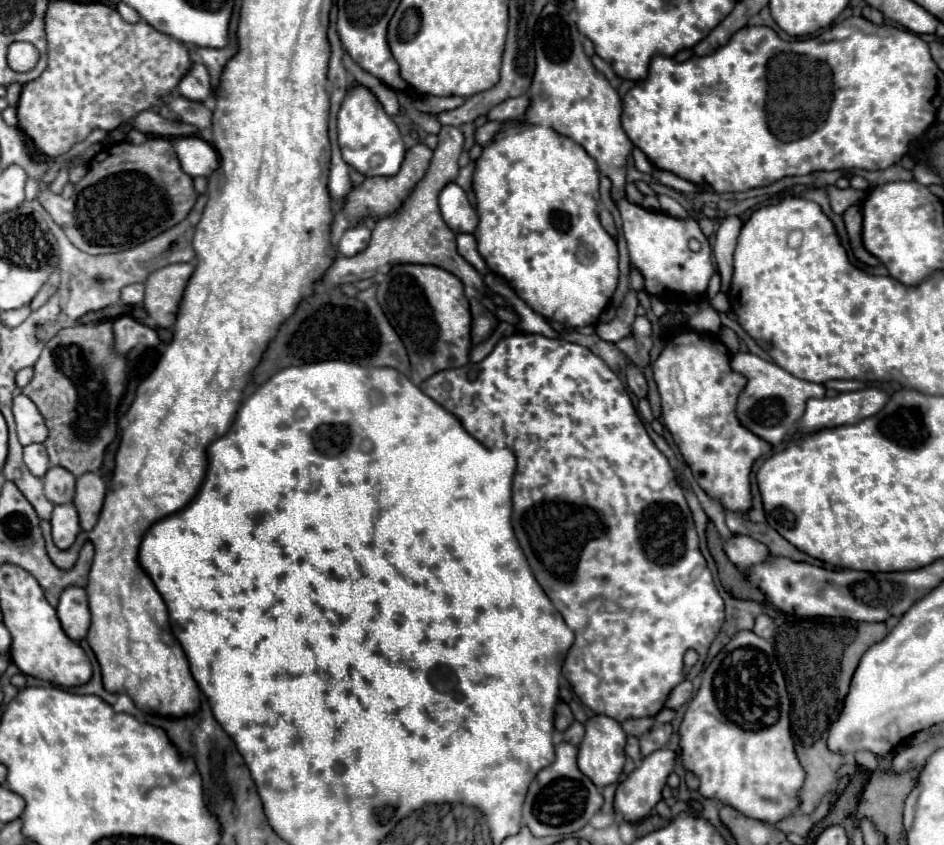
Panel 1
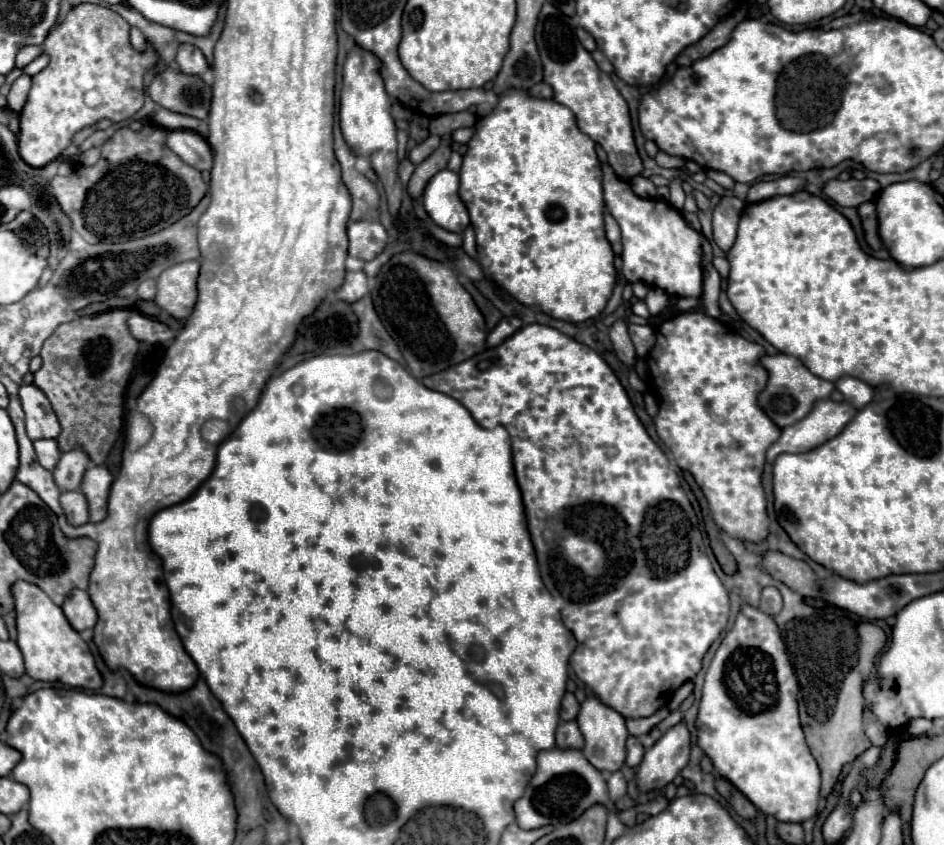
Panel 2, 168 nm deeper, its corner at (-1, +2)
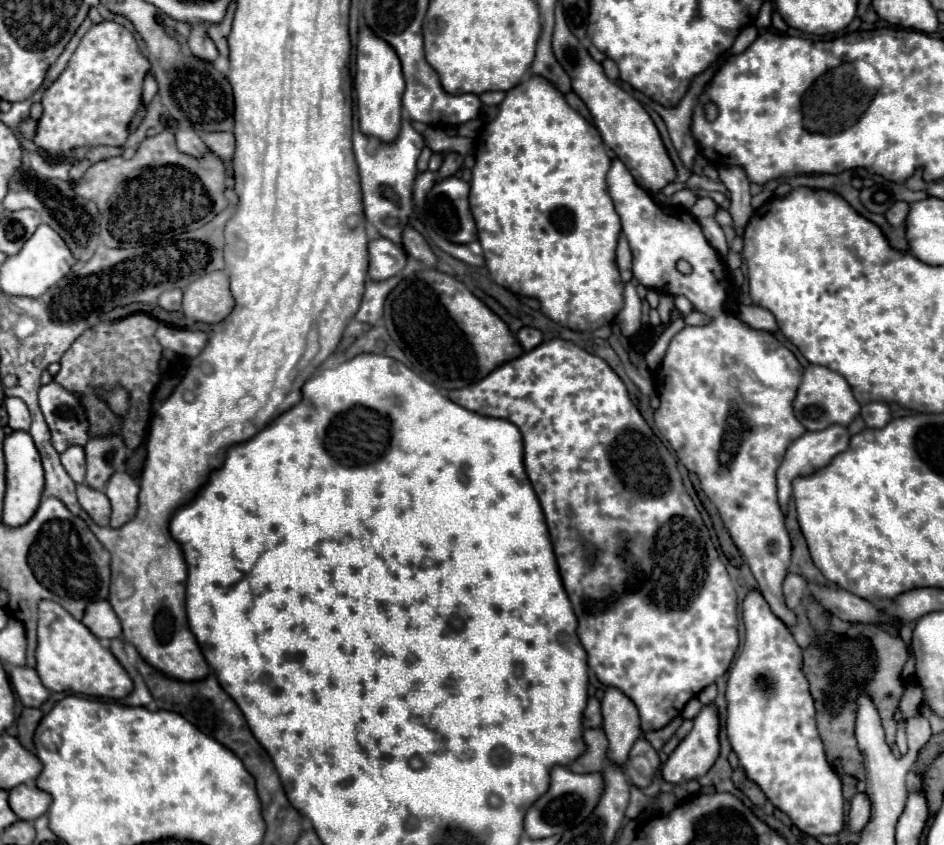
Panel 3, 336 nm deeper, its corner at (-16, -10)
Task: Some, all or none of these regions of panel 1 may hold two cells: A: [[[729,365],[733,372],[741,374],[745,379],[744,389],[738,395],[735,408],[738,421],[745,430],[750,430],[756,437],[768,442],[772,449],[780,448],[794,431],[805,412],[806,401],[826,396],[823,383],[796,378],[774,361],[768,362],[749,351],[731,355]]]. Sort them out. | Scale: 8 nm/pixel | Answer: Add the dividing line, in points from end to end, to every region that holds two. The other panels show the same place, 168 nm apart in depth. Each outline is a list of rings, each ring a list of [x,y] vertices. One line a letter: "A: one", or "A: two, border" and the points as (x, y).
A: one

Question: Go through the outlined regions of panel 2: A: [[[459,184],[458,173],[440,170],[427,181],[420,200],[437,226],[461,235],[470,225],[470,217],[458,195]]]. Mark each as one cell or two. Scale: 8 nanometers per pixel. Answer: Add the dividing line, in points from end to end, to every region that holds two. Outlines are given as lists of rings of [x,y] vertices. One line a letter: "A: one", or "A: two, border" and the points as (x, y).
A: one

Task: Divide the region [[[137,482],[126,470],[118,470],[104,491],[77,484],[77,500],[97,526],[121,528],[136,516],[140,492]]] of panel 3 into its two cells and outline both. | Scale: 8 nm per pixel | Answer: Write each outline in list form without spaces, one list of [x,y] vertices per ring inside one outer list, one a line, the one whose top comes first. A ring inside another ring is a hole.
[[[118,470],[109,478],[103,491],[111,505],[109,527],[121,528],[135,518],[140,492],[137,482],[126,470]]]
[[[77,484],[77,500],[83,511],[97,526],[109,527],[111,505],[103,491],[92,489],[87,485]]]

